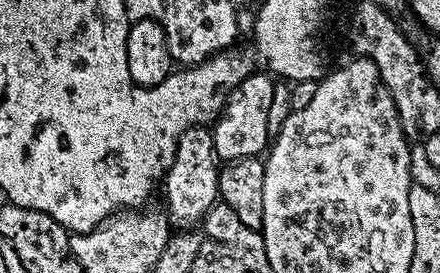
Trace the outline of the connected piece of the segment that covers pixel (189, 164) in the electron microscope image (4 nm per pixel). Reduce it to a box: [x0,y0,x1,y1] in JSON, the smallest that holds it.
[164,126,220,229]

